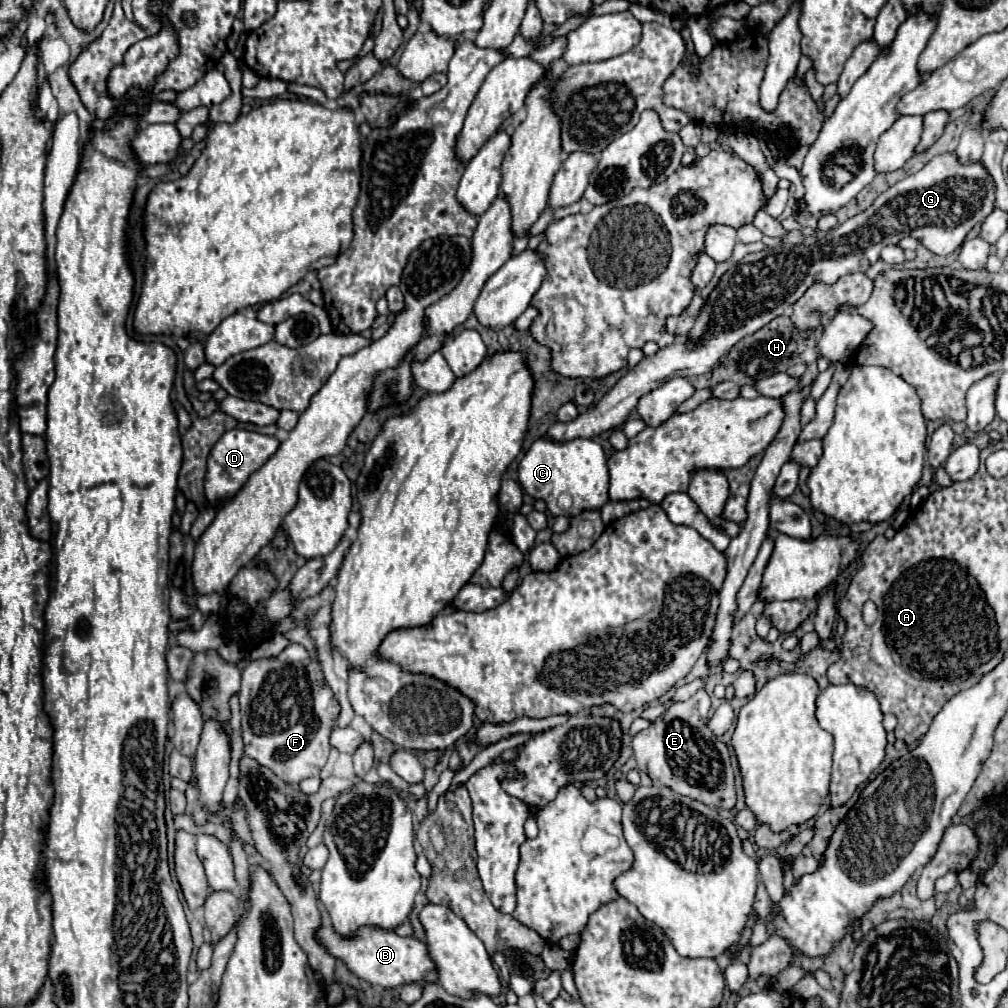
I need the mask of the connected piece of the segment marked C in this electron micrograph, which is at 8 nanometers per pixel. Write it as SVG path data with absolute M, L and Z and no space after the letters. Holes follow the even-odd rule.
M547 435L533 441L529 451L519 463L519 483L521 487L535 499L543 499L551 515L575 517L587 509L601 509L603 503L609 501L609 469L607 459L599 443L591 439L573 439L573 441L553 441ZM559 493L569 493L573 497L573 505L569 511L559 509L557 497Z

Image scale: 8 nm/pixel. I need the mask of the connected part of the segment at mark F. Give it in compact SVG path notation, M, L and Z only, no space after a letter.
M291 643L277 657L251 661L241 673L239 701L243 713L241 727L247 757L255 759L259 765L265 765L291 785L299 785L307 777L319 777L329 757L329 735L339 717L339 703L335 701L335 695L325 681L321 665L303 645Z

